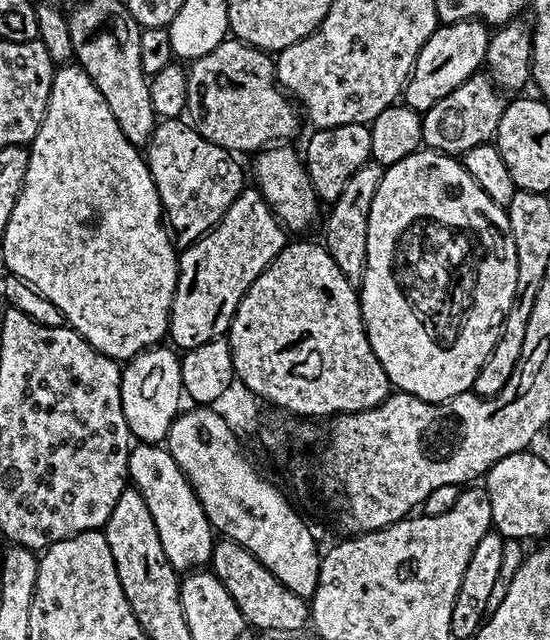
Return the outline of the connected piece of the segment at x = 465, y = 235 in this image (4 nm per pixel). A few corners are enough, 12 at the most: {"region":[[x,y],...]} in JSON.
{"region":[[419,148],[368,212],[362,323],[391,387],[473,387],[516,296],[514,240],[424,210]]}

